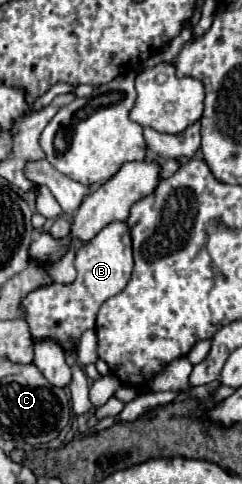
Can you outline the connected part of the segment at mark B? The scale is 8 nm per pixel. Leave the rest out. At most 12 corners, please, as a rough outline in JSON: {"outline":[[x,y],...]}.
{"outline":[[110,223],[76,253],[72,285],[22,303],[34,341],[68,347],[134,269],[128,223]]}

